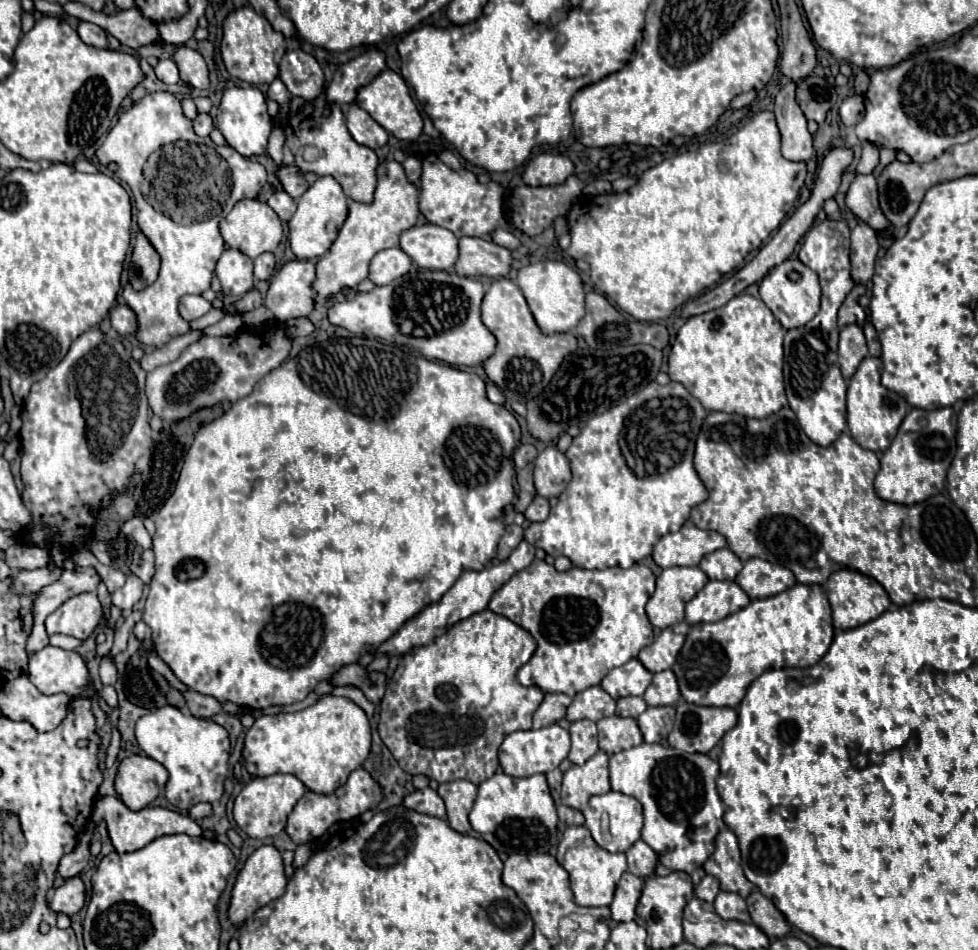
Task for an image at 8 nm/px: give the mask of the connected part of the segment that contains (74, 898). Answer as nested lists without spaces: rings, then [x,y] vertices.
[[[79,877],[67,879],[61,887],[57,887],[53,891],[51,901],[47,901],[47,907],[51,911],[65,913],[69,917],[79,913],[83,905],[85,905],[85,885],[83,885],[83,881]]]

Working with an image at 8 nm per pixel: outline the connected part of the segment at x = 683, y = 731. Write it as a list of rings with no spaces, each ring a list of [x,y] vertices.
[[[679,701],[675,709],[675,727],[667,741],[687,753],[709,753],[737,723],[737,711],[731,707],[697,707]]]

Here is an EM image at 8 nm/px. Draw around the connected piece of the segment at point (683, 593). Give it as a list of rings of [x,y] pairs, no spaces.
[[[667,567],[657,577],[657,589],[649,597],[647,615],[659,629],[671,627],[685,619],[685,603],[703,589],[707,575],[699,567]]]

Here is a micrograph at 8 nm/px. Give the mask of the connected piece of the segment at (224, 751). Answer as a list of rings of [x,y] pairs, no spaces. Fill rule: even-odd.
[[[165,705],[153,713],[149,713],[147,717],[141,717],[135,725],[135,737],[139,747],[155,761],[159,761],[167,771],[169,771],[169,779],[165,785],[165,797],[171,805],[179,807],[179,809],[189,809],[195,803],[215,803],[221,799],[223,795],[223,783],[227,779],[227,771],[229,771],[229,733],[225,727],[221,727],[215,721],[209,719],[199,719],[193,715],[183,715],[177,707]]]

